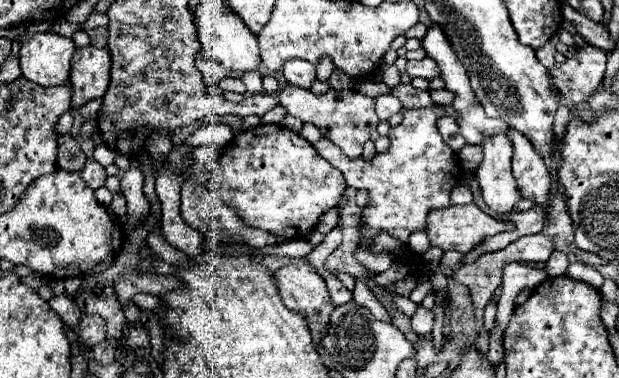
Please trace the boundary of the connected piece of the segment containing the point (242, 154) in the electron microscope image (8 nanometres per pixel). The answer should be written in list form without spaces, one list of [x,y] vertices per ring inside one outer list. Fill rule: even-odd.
[[[260,124],[256,128],[248,128],[240,132],[230,146],[222,150],[220,162],[214,170],[212,180],[208,182],[208,188],[220,198],[248,224],[272,234],[278,234],[282,238],[304,238],[308,232],[314,230],[318,218],[328,210],[334,208],[340,200],[340,196],[346,190],[346,180],[330,166],[316,150],[314,146],[304,140],[300,134],[272,124]]]

